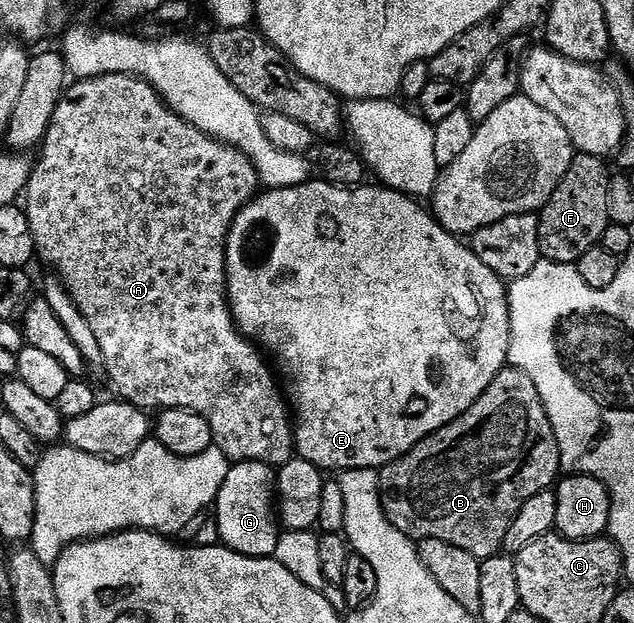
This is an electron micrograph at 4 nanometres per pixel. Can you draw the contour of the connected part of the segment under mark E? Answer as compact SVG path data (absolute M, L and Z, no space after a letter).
M312 179L297 187L267 189L252 197L251 202L240 209L227 236L227 299L231 318L248 341L266 350L269 357L271 352L270 360L281 378L286 400L293 403L295 452L324 471L378 471L393 463L421 443L421 439L460 417L509 365L511 324L508 286L504 278L489 271L489 267L477 259L470 244L463 242L462 245L456 234L442 229L434 216L419 206L422 204L416 198L386 187L367 188L342 189L322 179Z

